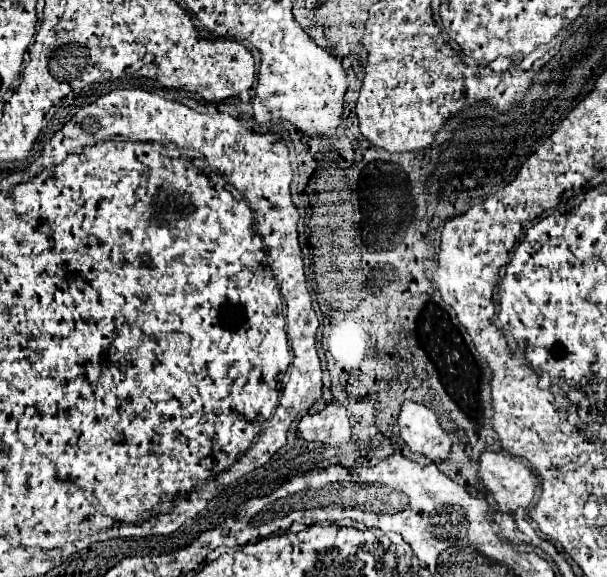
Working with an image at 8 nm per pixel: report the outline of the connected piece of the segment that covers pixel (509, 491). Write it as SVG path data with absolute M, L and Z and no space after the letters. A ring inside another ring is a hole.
M484 452L480 476L488 492L496 498L498 510L528 510L538 488L538 478L524 462L506 452Z

